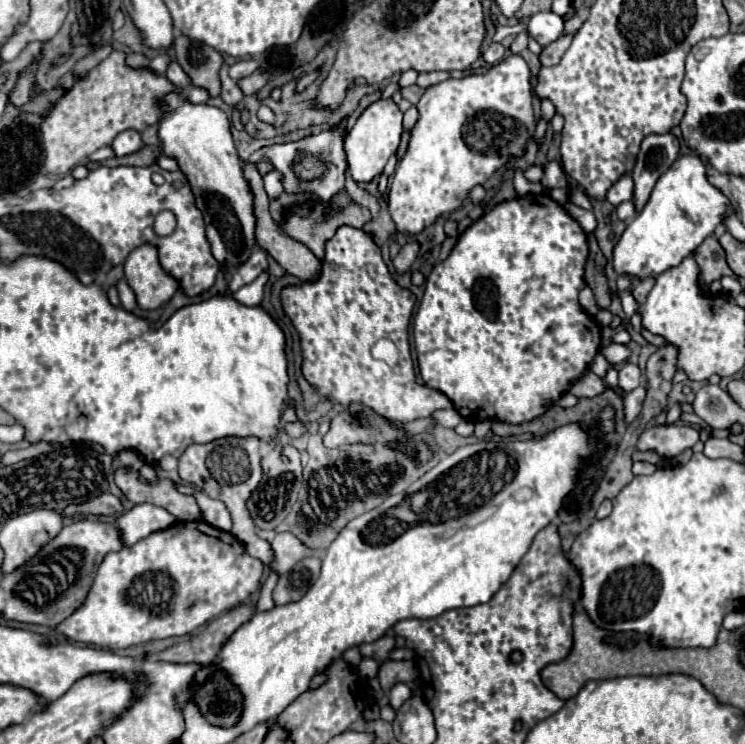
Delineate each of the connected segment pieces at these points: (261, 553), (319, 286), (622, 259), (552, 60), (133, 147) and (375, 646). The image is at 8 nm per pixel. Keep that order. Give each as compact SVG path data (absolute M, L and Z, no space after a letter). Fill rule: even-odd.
M225 437L225 439L205 443L205 445L189 445L185 449L185 453L179 457L179 477L185 483L197 485L209 497L223 501L231 513L231 519L233 519L231 535L235 535L243 543L245 551L251 557L257 557L267 565L273 559L271 545L257 537L255 523L253 523L249 509L247 509L247 499L251 497L251 493L257 489L257 485L263 479L259 443L261 441L257 437L241 437L241 439L239 437Z
M341 225L325 243L325 257L317 279L285 285L279 299L301 339L303 377L315 387L319 397L343 407L361 403L391 423L409 423L431 417L437 409L453 409L447 395L415 383L407 335L415 295L393 281L371 233ZM381 337L391 339L399 349L399 363L395 367L371 357L371 347Z
M681 155L667 173L659 177L645 207L627 223L623 235L617 239L613 247L615 273L645 279L677 267L715 231L727 209L727 197L707 181L707 165L695 159L695 155Z
M563 35L563 37L559 37L557 41L553 41L551 45L543 47L543 51L539 53L539 61L541 61L541 65L551 67L551 65L559 63L559 59L563 57L565 49L569 47L569 43L571 43L571 35Z
M123 131L119 133L113 143L111 143L111 149L115 153L115 157L125 157L125 155L131 155L135 151L139 151L143 147L141 143L141 135L137 131Z
M383 635L381 639L377 639L373 643L361 643L359 645L363 657L371 657L379 663L389 659L389 653L393 651L393 647L395 647L395 637L393 635Z

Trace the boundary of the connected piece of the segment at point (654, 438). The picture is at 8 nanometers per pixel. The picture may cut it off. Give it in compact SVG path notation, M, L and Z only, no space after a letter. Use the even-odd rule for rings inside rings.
M655 425L637 439L639 451L657 451L663 457L675 457L699 441L699 431L689 425Z

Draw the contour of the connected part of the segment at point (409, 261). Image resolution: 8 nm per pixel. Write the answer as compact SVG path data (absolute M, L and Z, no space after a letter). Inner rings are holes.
M409 241L409 243L399 251L399 255L393 259L395 269L397 269L399 273L409 271L411 265L413 265L413 261L415 261L415 257L417 257L417 251L419 251L419 243L417 243L417 241Z

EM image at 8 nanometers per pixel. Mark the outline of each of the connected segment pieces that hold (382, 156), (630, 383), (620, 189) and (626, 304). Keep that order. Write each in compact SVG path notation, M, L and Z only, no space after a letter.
M379 99L371 103L345 137L345 153L353 181L369 183L373 177L381 175L389 157L397 151L401 143L401 133L403 133L403 113L399 111L399 107L391 99Z
M623 363L621 367L619 367L619 387L623 389L623 391L631 391L631 389L635 389L637 385L641 383L641 371L639 371L639 367L637 365L633 365L633 363Z
M623 175L607 193L607 201L617 207L619 203L631 201L631 199L633 199L633 179L631 175Z
M629 291L621 292L620 300L621 300L621 305L626 315L626 318L630 320L633 314L638 309L639 304L635 301L632 293Z

